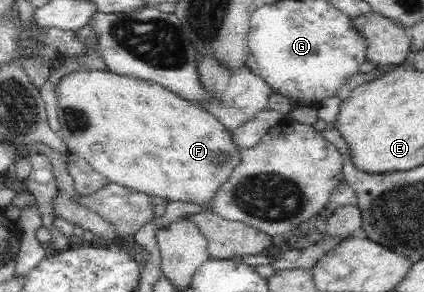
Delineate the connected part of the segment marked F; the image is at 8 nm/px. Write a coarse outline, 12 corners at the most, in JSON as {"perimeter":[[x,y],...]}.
{"perimeter":[[59,79],[60,137],[105,180],[213,201],[239,150],[155,81]]}

